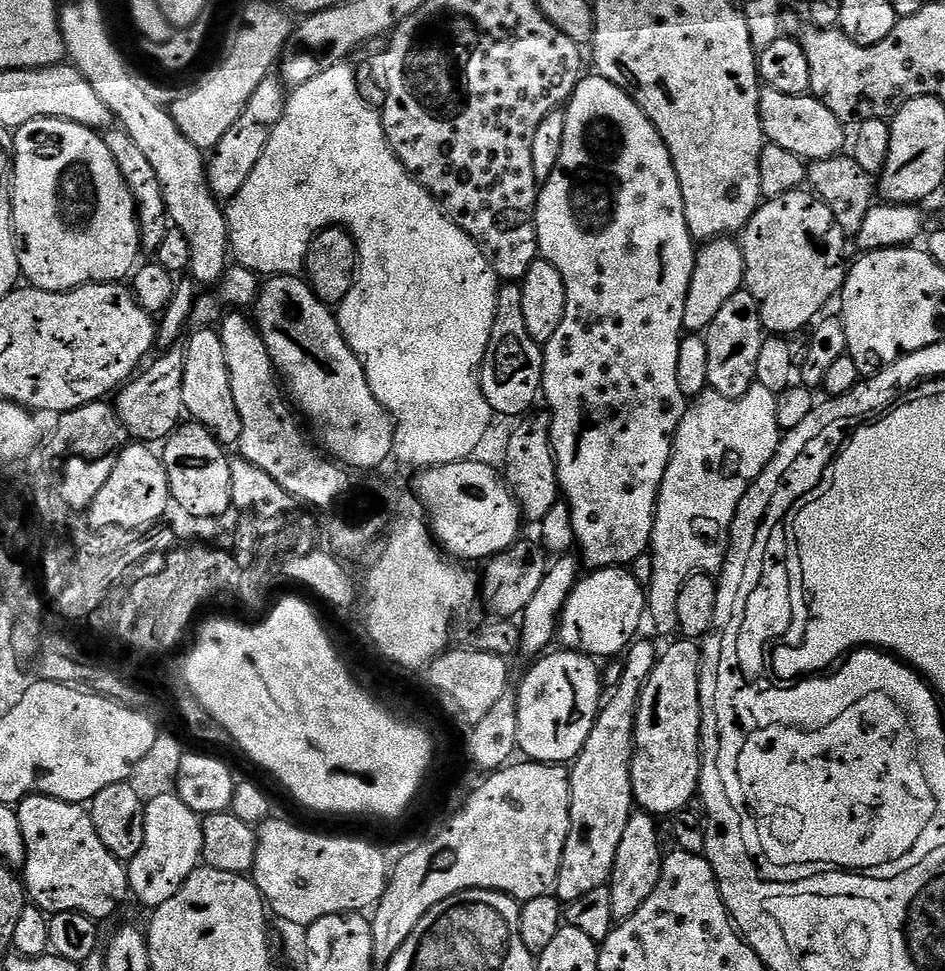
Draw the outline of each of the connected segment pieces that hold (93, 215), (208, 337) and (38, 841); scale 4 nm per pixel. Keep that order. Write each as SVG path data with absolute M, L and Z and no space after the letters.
M43 116L37 120L26 122L21 126L21 128L15 129L14 159L12 162L12 226L16 229L16 235L18 237L18 247L20 250L20 271L22 273L23 279L27 281L31 287L40 288L43 292L73 292L74 289L81 288L81 286L84 284L110 284L113 282L123 281L125 279L123 276L126 275L128 271L131 273L133 269L137 267L136 259L138 259L139 256L142 256L142 249L140 246L140 220L136 216L136 202L132 197L130 186L126 182L126 178L122 174L122 170L118 168L118 162L114 160L114 154L110 154L110 146L108 145L107 139L105 139L105 137L101 135L97 129L87 128L78 122L59 120L58 118L46 118Z
M215 327L202 328L191 333L193 336L189 340L188 344L184 348L184 377L182 378L182 402L184 403L185 413L195 423L201 424L206 430L210 430L210 434L214 434L214 438L220 441L225 446L236 446L239 445L240 439L242 438L242 418L238 418L238 406L234 406L234 390L230 390L230 374L226 370L226 350L222 348L222 338L220 337L219 331Z
M33 794L20 801L16 813L22 826L22 838L26 842L26 862L22 869L22 879L27 899L35 907L41 908L45 914L81 912L94 921L103 922L119 910L124 899L129 899L125 861L110 854L110 850L102 846L102 838L98 838L98 830L94 830L91 811L85 805Z

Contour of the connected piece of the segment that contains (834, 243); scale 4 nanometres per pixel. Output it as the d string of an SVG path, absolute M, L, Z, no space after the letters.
M797 190L765 199L748 225L742 229L743 236L744 288L760 304L760 317L765 333L788 334L784 332L800 332L804 327L807 329L825 311L823 308L839 297L846 275L846 237L838 222L834 222L830 206L817 198L815 192Z

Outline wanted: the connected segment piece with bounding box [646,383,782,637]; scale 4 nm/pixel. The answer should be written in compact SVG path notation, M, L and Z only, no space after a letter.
M755 383L746 394L742 394L742 398L726 398L722 394L707 390L701 393L696 404L687 409L684 413L684 421L678 426L676 438L672 442L672 457L666 466L666 474L660 483L660 496L656 500L656 521L654 522L654 530L652 531L652 542L650 545L650 555L654 562L654 578L652 583L646 588L646 612L650 617L650 624L656 627L656 632L660 636L671 637L673 633L679 629L678 622L678 594L682 590L682 586L688 581L695 572L706 572L709 574L719 573L727 558L728 537L731 530L731 524L734 522L735 512L738 510L739 503L747 494L748 488L762 474L762 470L766 470L766 466L774 458L774 454L778 450L782 439L782 427L780 428L780 404L777 393L766 390L766 386Z

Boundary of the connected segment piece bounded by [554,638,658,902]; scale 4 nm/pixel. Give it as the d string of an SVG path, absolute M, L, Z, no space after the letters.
M643 638L627 649L621 680L611 689L612 700L603 701L586 746L571 761L570 830L554 889L556 899L561 902L582 898L582 894L590 894L590 890L603 888L611 881L618 842L622 842L626 822L634 811L632 752L636 749L636 711L640 709L640 695L657 659L658 648Z

